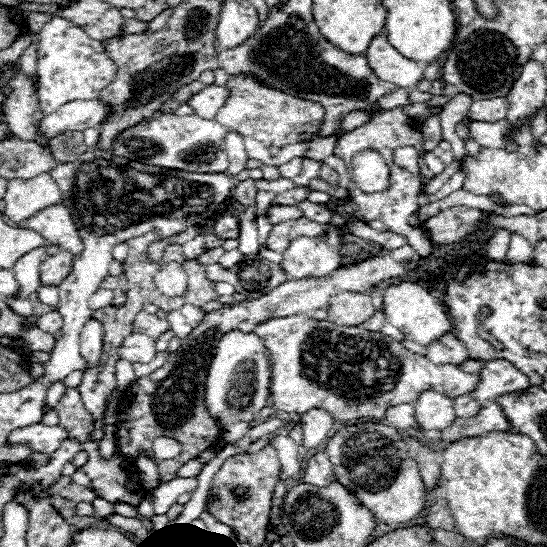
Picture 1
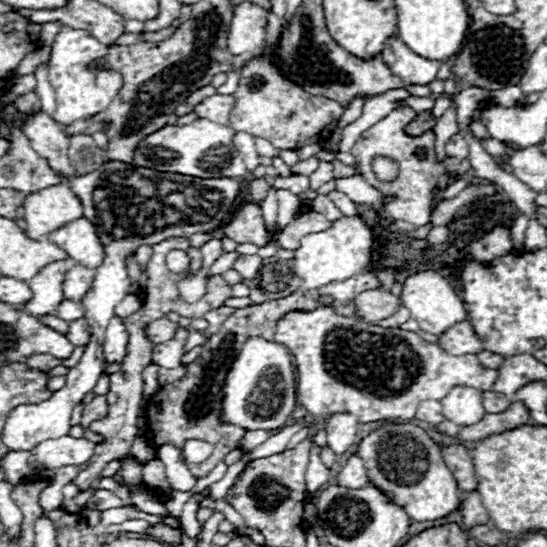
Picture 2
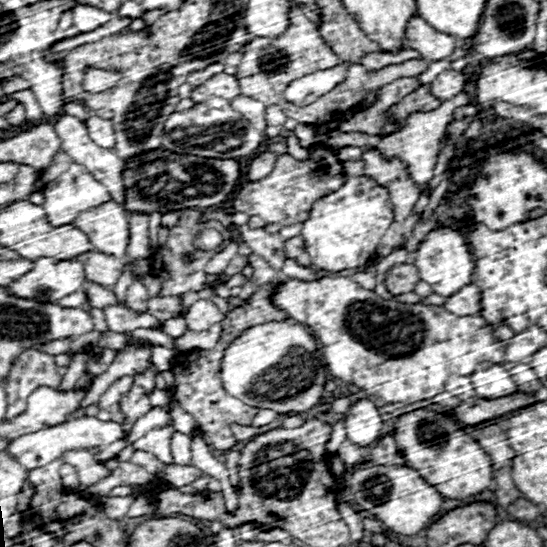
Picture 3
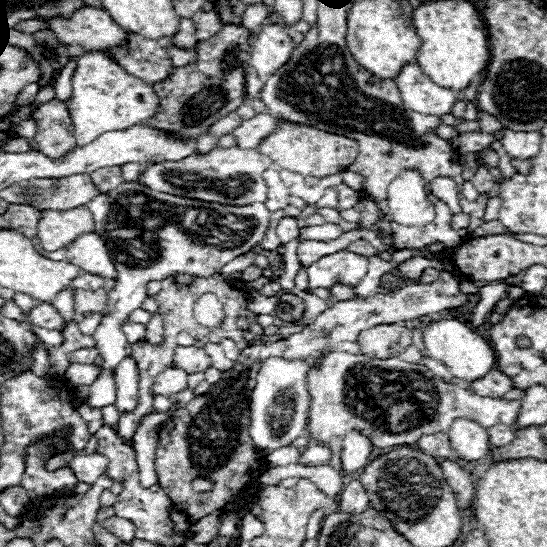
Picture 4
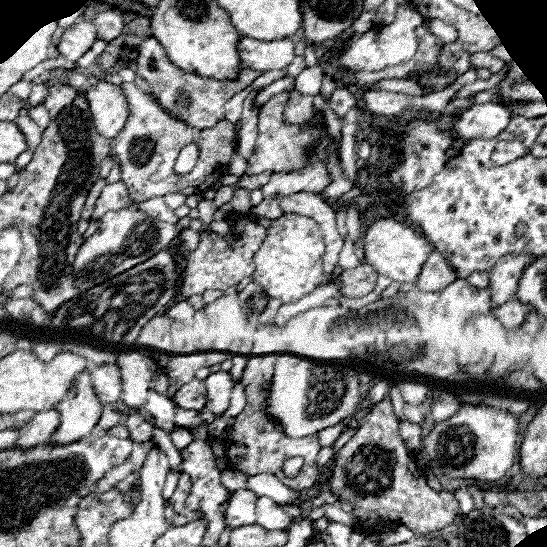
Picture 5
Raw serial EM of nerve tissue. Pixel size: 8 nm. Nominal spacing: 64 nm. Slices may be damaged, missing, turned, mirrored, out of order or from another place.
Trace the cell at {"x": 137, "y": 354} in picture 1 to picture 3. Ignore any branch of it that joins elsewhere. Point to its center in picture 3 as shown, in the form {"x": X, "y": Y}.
{"x": 203, "y": 313}

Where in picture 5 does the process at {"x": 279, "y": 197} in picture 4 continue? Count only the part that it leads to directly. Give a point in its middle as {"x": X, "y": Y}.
{"x": 158, "y": 207}

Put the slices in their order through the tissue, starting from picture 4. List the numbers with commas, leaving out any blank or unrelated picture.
4, 1, 2, 5, 3

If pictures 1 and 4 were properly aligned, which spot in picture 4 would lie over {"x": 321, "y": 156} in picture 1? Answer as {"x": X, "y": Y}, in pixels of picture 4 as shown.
{"x": 357, "y": 188}

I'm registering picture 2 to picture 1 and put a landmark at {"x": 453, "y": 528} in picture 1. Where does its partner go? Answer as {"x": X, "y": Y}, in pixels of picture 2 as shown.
{"x": 485, "y": 520}

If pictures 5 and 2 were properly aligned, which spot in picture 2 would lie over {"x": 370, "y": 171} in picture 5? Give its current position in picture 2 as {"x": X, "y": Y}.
{"x": 444, "y": 218}

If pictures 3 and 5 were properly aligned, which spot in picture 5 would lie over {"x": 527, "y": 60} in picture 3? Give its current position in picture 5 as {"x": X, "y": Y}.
{"x": 366, "y": 24}

